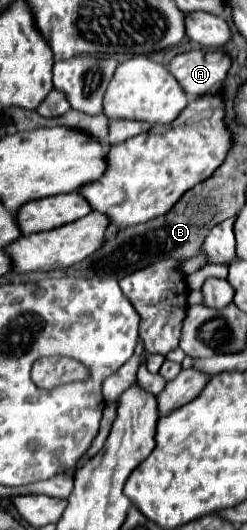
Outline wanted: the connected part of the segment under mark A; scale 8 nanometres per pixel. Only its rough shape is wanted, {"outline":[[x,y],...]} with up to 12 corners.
{"outline":[[187,51],[169,71],[189,99],[213,95],[231,67],[221,51]]}

